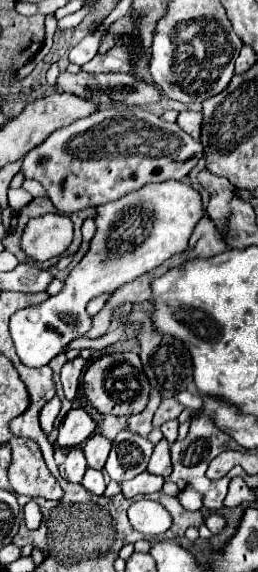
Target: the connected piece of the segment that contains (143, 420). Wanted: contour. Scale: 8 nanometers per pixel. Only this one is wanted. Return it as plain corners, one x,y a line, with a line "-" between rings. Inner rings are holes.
151,390
151,398
149,398
147,408
145,408
141,414
135,414
135,416
129,418
129,430
135,432
135,434
139,434
139,436
143,436
143,438
147,438
149,432
153,430
151,418
153,418
153,414
155,414
159,402
161,402
159,392
157,392
157,390
-
149,428
151,428
151,430
149,430

